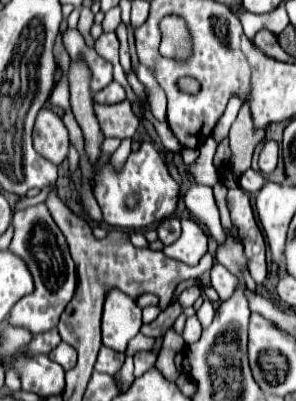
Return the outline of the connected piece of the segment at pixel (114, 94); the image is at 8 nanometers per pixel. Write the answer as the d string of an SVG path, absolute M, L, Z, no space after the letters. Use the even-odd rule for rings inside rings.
M117 81L107 85L103 91L95 93L95 103L101 103L101 105L115 105L115 103L121 103L125 99L127 99L125 89Z

